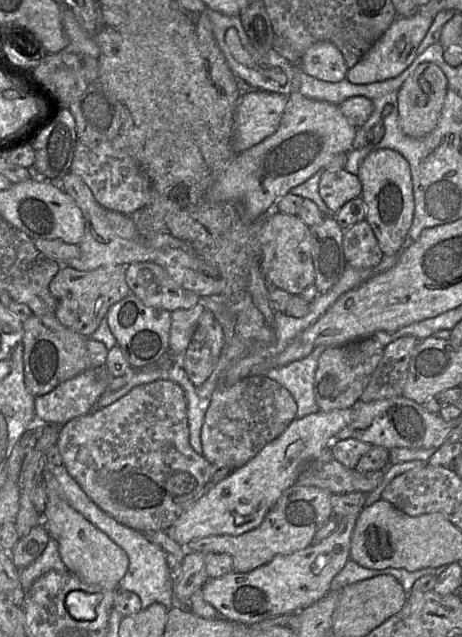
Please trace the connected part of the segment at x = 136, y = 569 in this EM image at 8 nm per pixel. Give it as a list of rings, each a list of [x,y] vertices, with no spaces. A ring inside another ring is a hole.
[[[65,466],[51,467],[51,472],[70,506],[126,552],[129,558],[129,567],[120,582],[119,590],[135,593],[141,600],[142,609],[155,603],[163,604],[168,609],[176,605],[174,595],[176,576],[169,568],[164,552],[152,543],[145,533],[128,528],[103,512],[71,477]]]

